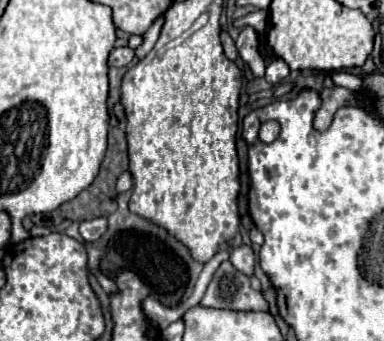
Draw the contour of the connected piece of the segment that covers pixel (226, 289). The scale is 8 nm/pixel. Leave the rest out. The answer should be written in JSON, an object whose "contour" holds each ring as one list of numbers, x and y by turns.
{"contour":[[224,261,204,293,202,307,230,309,230,311,268,311,268,303,260,291,250,287,250,279,238,269,232,269,230,261]]}

